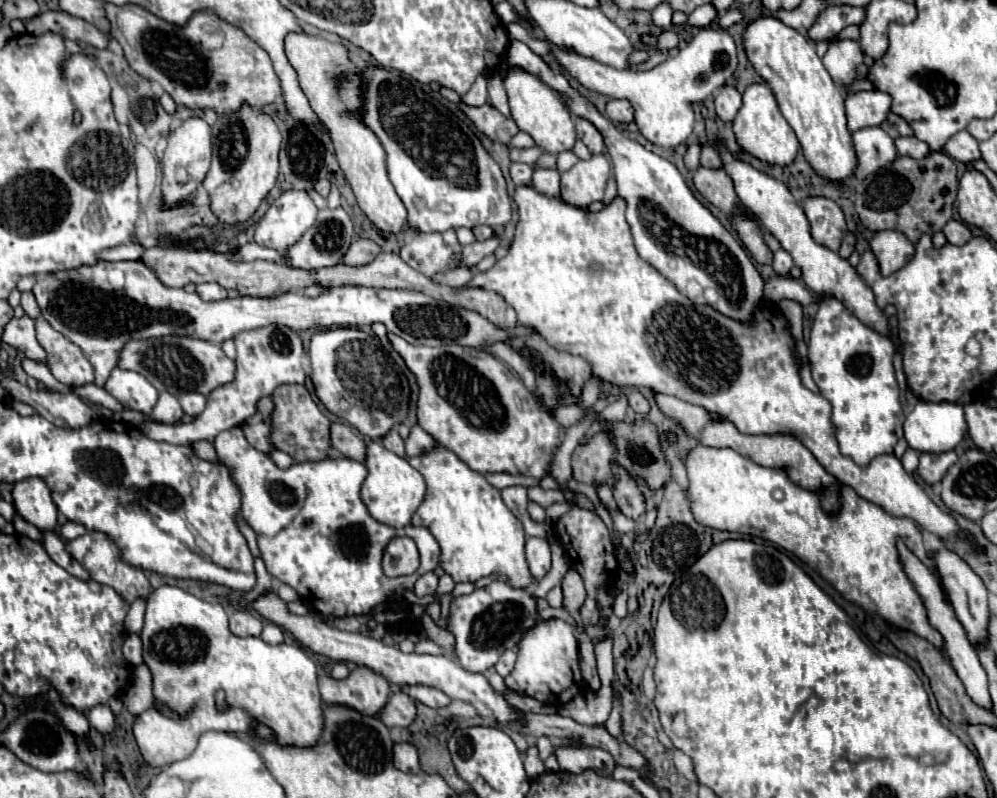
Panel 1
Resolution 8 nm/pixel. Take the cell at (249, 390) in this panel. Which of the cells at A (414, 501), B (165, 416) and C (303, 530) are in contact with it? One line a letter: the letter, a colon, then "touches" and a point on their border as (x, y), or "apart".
A: apart
B: touches (164, 422)
C: touches (225, 430)

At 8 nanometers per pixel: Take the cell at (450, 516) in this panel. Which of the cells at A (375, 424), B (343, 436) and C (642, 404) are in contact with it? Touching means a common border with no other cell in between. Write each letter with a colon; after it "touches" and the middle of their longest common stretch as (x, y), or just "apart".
A: apart
B: apart
C: apart

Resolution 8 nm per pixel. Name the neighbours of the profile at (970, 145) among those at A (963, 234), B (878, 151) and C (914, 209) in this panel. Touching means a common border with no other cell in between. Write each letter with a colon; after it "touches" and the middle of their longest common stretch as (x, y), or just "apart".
A: apart
B: apart
C: touches (947, 155)

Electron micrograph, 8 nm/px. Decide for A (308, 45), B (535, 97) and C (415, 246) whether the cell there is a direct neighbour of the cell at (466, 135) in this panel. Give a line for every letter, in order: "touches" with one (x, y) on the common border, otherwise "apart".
A: touches (384, 155)
B: apart
C: touches (437, 231)

